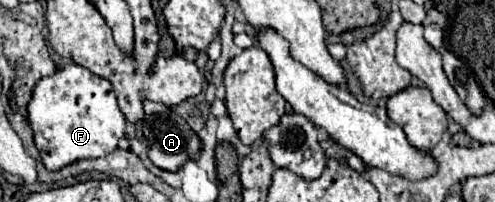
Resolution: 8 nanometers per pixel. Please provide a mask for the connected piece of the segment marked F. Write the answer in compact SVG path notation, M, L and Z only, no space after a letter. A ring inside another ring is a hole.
M75 63L59 69L53 77L39 79L27 111L35 145L49 171L57 171L79 159L109 155L125 135L127 125L111 83Z

